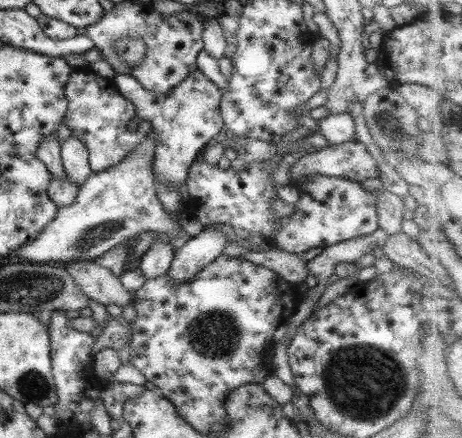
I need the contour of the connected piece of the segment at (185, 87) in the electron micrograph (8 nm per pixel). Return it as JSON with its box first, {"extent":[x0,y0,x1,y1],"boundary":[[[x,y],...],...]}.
{"extent":[112,71,222,189],"boundary":[[[193,71],[163,95],[143,90],[143,87],[129,74],[115,74],[112,79],[115,90],[121,97],[130,101],[135,108],[136,117],[127,123],[129,131],[135,131],[138,121],[150,123],[155,137],[154,158],[152,161],[152,175],[156,181],[156,189],[184,187],[189,166],[201,156],[201,150],[210,139],[217,136],[221,130],[222,121],[218,107],[222,91],[200,72]]]}

